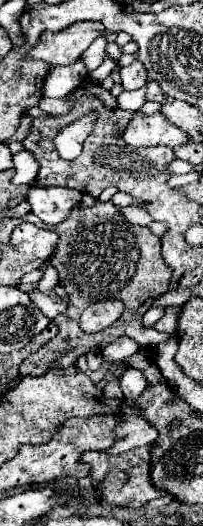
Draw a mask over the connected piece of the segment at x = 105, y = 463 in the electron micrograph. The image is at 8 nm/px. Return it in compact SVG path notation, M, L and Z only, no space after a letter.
M150 445L130 449L116 457L110 457L104 451L86 451L86 455L82 455L82 463L90 465L88 477L100 491L102 503L110 503L114 507L140 507L162 495L162 491L158 491L150 481Z

